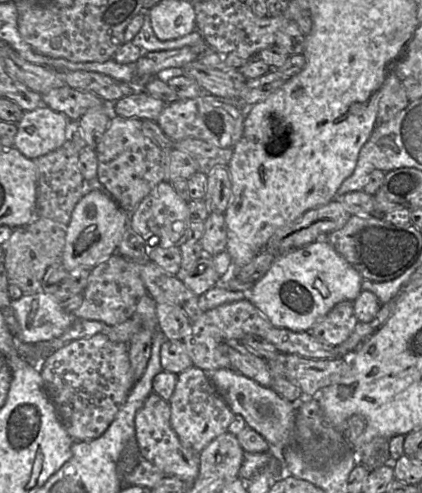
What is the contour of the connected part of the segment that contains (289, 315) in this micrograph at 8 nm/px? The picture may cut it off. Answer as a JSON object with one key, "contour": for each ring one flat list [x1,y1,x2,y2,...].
{"contour":[[324,238,278,255,267,273,251,286,247,298,273,326,294,332,310,332,317,320,336,304,353,302,362,291,362,280,361,275]]}

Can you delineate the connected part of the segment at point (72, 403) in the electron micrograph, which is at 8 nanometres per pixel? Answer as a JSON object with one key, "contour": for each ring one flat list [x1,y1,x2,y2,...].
{"contour":[[103,333,69,342,48,354,39,364,44,391,57,417,74,441,99,438,109,427,136,383,128,345,113,342]]}

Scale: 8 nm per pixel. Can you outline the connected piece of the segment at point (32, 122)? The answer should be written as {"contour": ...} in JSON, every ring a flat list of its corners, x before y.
{"contour":[[44,105,24,112,17,128,14,147,32,160,61,147,70,134,66,115]]}

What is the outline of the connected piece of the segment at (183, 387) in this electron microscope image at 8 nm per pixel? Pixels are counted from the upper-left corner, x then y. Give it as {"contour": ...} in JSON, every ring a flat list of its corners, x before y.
{"contour":[[194,366,177,375,177,383,168,403,171,410,171,427,181,443,197,454,216,437,228,432,228,426,234,418,234,414,207,373]]}

